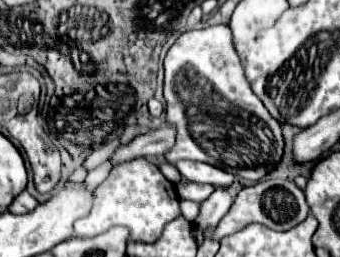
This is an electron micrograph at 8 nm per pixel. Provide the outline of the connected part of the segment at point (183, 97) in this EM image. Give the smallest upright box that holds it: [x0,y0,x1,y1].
[164,25,284,181]

